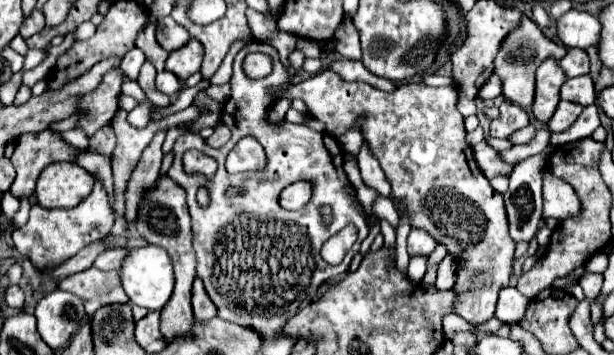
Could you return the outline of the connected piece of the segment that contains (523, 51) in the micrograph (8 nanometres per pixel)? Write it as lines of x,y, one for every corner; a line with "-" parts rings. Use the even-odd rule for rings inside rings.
525,16
521,20
521,26
517,30
513,30
505,38
505,42
503,42
503,46
501,46
501,50
499,50
497,58
495,58
495,74
503,82
503,96
509,102
513,102
513,104
529,108
531,102
533,102
533,96
535,96
535,70
537,70
537,66
545,58
557,58
557,60
561,60
565,54
567,54
565,46
555,44
553,40
545,38
545,34
541,32
541,28

